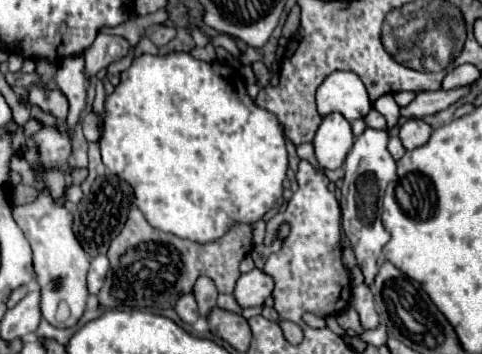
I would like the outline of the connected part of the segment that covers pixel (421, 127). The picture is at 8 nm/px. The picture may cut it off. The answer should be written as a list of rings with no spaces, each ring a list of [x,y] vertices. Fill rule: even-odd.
[[[413,118],[413,120],[407,120],[399,128],[399,138],[401,138],[401,142],[407,150],[413,150],[413,148],[419,148],[419,146],[427,144],[431,132],[433,132],[433,128],[427,122]]]

